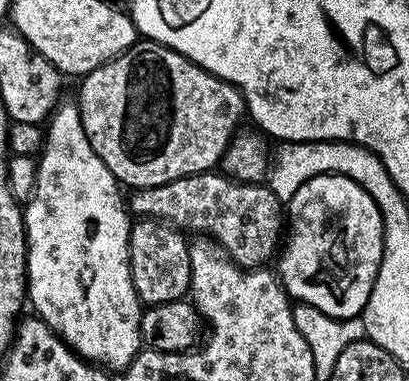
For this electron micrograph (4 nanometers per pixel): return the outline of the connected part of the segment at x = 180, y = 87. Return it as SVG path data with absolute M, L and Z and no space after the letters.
M152 41L134 43L122 55L84 76L80 83L83 133L87 133L91 149L99 153L103 165L111 169L118 184L129 189L163 185L179 177L214 170L229 148L229 142L238 134L241 118L244 120L247 115L245 99L238 87L216 79L178 51Z

